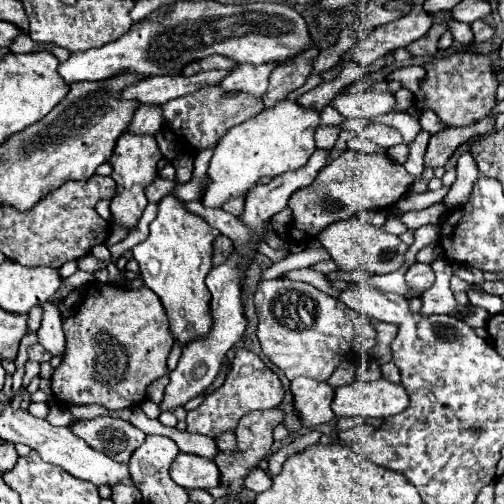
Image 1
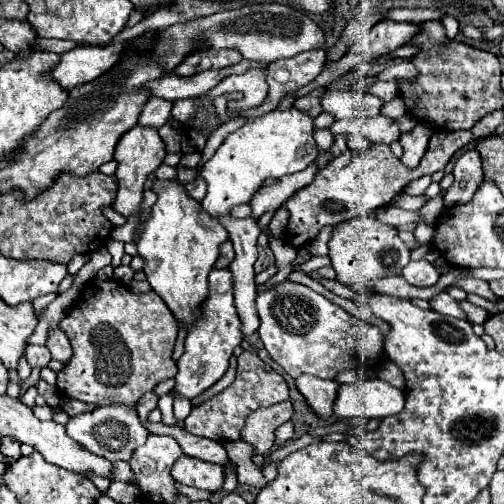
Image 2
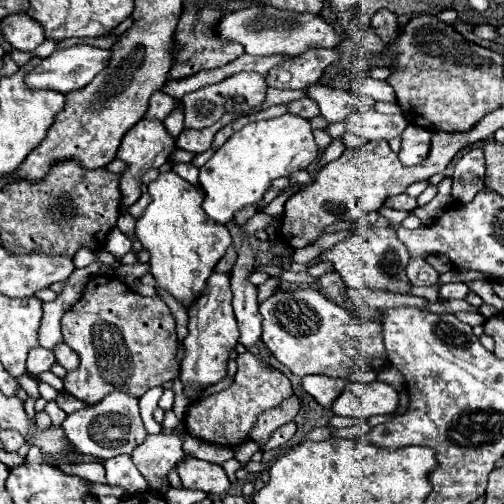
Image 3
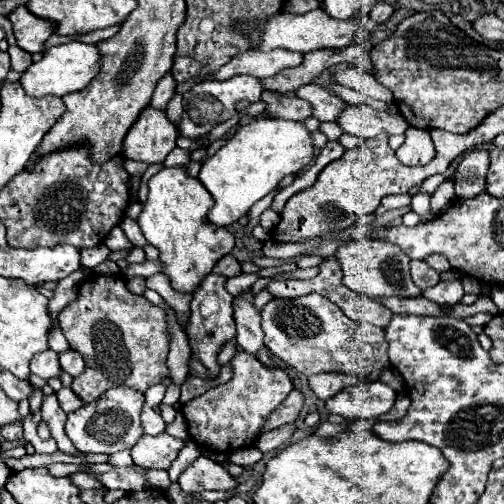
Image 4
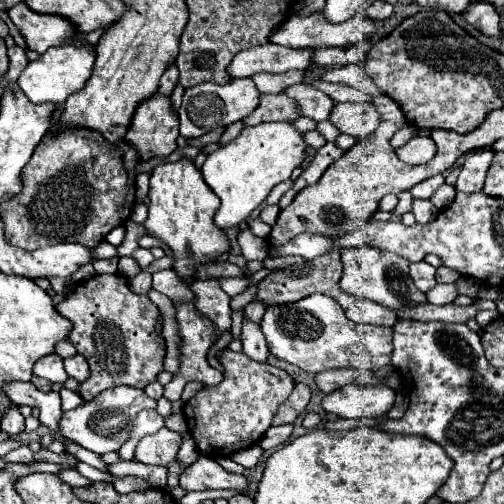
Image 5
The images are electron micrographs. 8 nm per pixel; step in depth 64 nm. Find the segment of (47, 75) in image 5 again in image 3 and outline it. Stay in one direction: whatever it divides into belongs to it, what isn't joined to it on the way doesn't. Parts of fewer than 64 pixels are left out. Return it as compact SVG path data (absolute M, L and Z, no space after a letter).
M80 44L80 46L72 46L66 50L54 50L48 58L42 60L40 66L36 66L28 76L26 82L30 84L30 88L48 88L48 90L58 90L62 94L84 88L86 84L92 82L92 78L102 72L108 66L112 52L110 50L102 50L102 48L94 48L88 44Z

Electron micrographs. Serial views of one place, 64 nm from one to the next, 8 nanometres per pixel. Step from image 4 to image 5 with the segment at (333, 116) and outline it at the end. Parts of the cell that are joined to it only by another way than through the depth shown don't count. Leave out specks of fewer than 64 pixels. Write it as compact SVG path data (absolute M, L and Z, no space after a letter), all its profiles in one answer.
M304 82L294 84L292 88L286 88L286 94L298 102L302 116L308 116L316 122L328 120L332 108L336 106L336 100L332 100L324 92L316 90L312 84L304 84Z

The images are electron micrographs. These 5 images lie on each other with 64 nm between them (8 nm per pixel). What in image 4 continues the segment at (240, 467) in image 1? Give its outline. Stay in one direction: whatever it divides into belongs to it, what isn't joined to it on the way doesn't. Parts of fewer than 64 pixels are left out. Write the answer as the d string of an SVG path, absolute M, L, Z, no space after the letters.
M292 390L288 394L288 398L270 416L266 416L260 432L268 432L268 430L280 428L280 426L284 426L288 422L294 422L298 418L300 410L302 410L302 404L304 404L304 396L298 390Z

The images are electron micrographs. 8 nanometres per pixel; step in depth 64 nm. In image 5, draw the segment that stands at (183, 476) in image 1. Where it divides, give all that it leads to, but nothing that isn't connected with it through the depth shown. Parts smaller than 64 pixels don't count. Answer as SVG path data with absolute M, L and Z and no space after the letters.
M200 456L182 472L180 486L184 490L248 490L248 480L242 474L226 472L216 460Z

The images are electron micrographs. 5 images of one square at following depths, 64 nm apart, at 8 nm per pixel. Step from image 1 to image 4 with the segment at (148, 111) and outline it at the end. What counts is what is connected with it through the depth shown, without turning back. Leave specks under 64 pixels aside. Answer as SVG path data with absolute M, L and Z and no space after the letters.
M166 74L166 76L158 82L158 86L156 86L154 94L152 94L152 100L150 100L152 108L164 112L166 106L168 106L168 102L170 102L172 96L174 96L174 86L176 86L176 82L172 80L172 74Z

